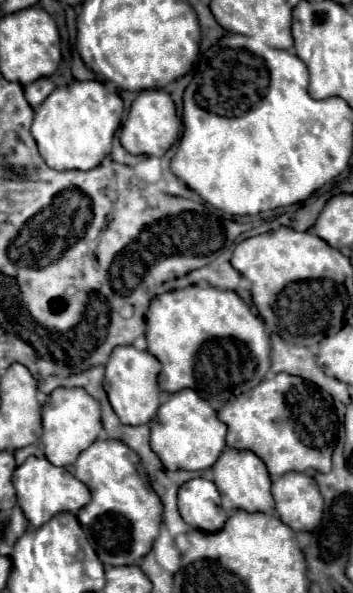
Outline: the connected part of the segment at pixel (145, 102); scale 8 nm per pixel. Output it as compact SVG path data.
M151 89L151 91L141 91L137 99L131 103L131 109L127 113L127 119L121 127L121 145L131 153L131 155L155 155L163 157L165 151L177 141L181 131L181 121L177 119L175 113L175 103L169 93L161 89Z

